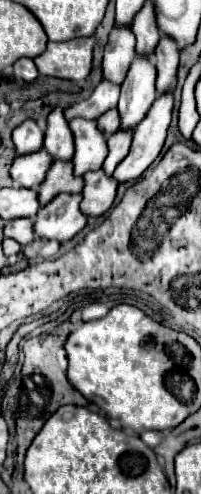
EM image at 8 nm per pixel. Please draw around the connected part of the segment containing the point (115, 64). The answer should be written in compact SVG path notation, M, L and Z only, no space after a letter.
M114 26L104 50L104 78L122 84L128 66L136 56L136 38L128 26Z

